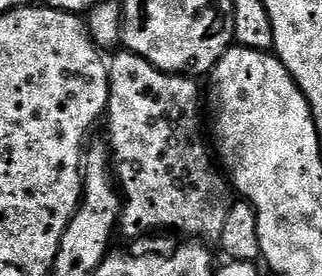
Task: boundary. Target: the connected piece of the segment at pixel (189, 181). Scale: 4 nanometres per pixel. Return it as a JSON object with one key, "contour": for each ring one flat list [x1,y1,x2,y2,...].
{"contour":[[124,49,116,54,120,53,108,63,106,112,106,147,110,152,110,167,122,196,119,234,124,234,128,239,136,239,147,231,164,231,167,227,173,227,181,231,184,237,219,241,222,228,226,225,226,213,230,213,234,202,234,191,221,168,214,162,213,152,206,142,205,128,204,131,200,128,202,87,196,84,199,82,195,78,173,75,171,71,159,71,153,63,130,50]]}

